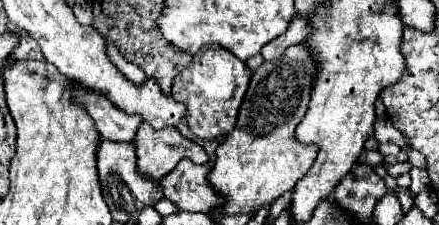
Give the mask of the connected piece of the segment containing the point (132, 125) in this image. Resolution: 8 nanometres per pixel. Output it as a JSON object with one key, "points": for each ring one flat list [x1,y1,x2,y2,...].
{"points":[[80,91,76,95,76,99,86,107,90,117,96,121,96,127,104,139,116,141,116,143,134,141,136,131,144,121,142,115,126,115,124,111,114,107,110,99,100,97,96,93,92,95,92,93]]}

